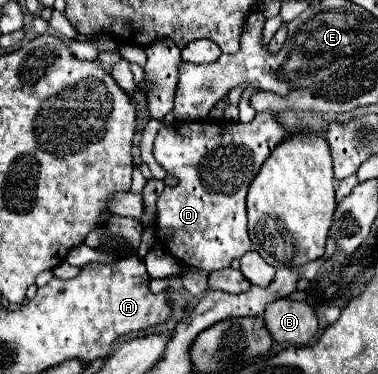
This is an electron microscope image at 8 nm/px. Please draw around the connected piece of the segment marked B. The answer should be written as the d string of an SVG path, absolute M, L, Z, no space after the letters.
M279 299L265 309L265 327L277 343L307 345L317 331L315 311L301 301Z

